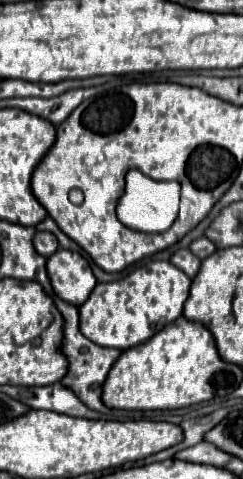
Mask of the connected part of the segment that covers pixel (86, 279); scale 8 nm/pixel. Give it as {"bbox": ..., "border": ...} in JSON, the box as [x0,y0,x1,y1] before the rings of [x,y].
{"bbox":[46,249,96,307],"border":[[[58,249],[52,257],[48,257],[46,269],[56,295],[76,307],[90,297],[90,289],[96,285],[90,263],[76,251]]]}

